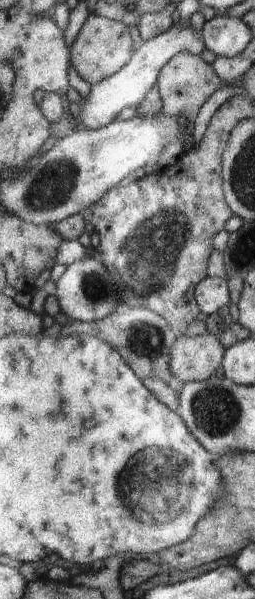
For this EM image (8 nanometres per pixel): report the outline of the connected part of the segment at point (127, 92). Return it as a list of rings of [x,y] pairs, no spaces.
[[[177,19],[167,32],[143,43],[133,54],[133,59],[128,65],[117,70],[117,73],[111,74],[109,78],[105,78],[97,84],[91,84],[85,104],[82,104],[80,108],[80,117],[86,129],[98,130],[111,125],[120,118],[120,114],[125,109],[141,105],[149,91],[159,81],[160,71],[175,54],[187,52],[201,57],[205,48],[200,34],[193,32],[189,25],[182,24]]]

